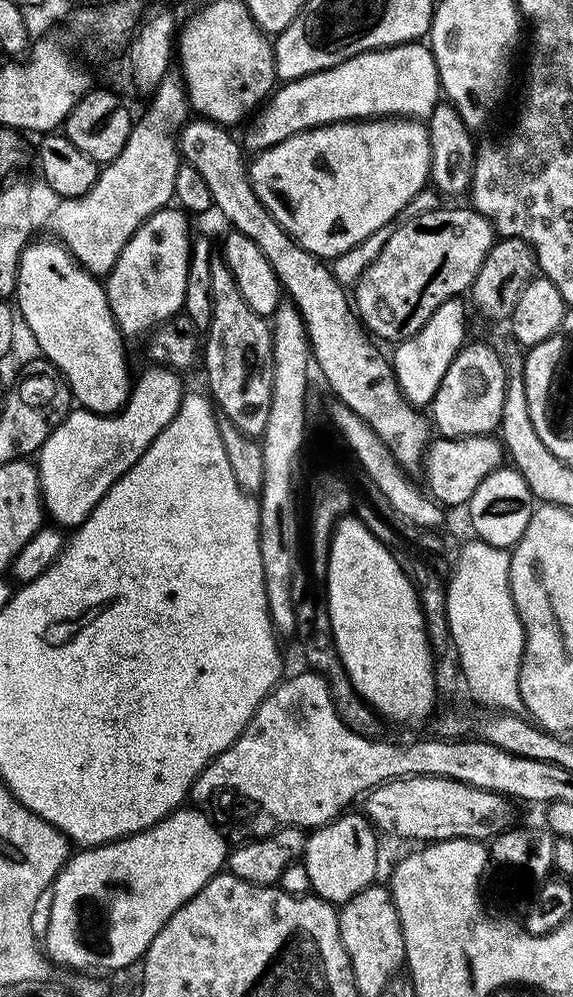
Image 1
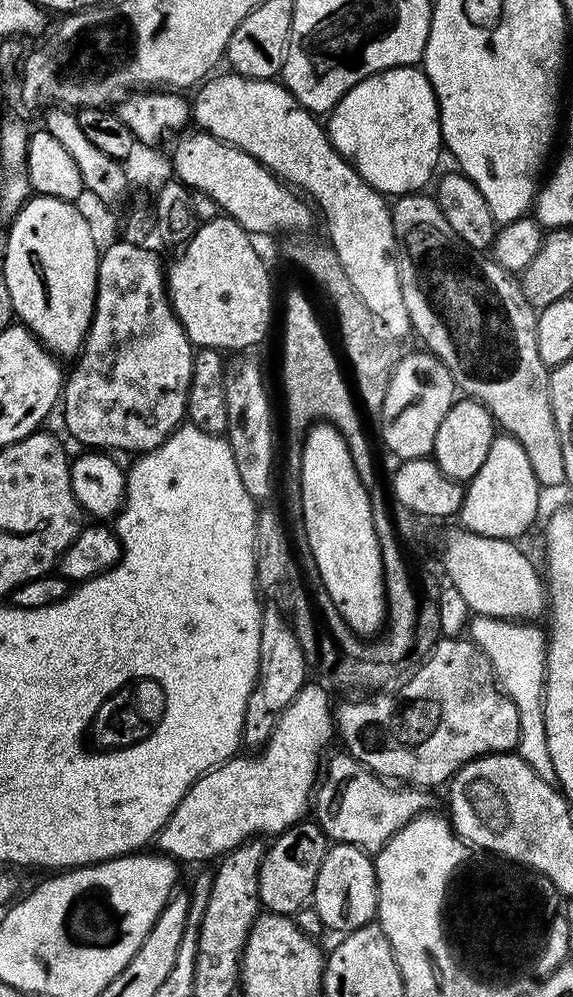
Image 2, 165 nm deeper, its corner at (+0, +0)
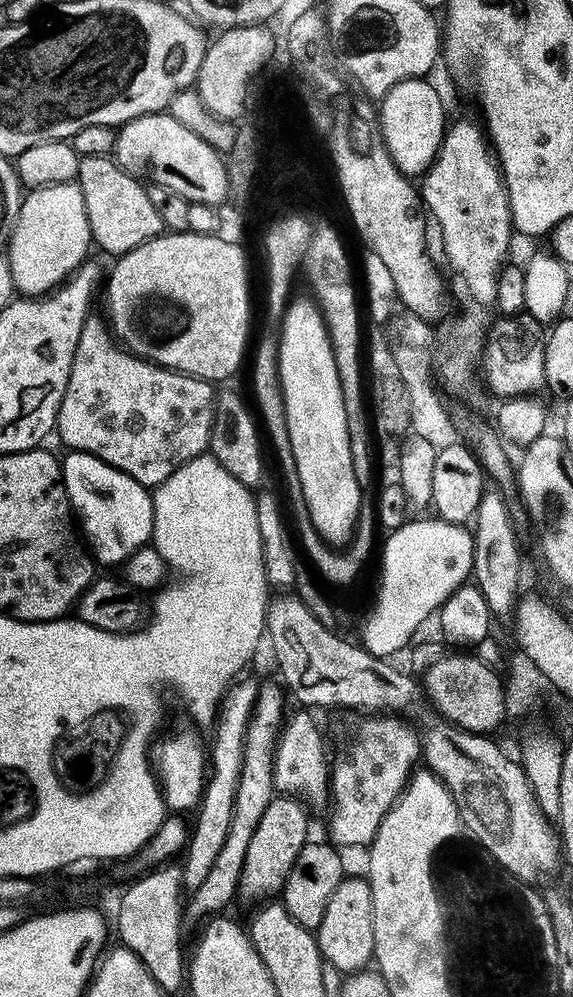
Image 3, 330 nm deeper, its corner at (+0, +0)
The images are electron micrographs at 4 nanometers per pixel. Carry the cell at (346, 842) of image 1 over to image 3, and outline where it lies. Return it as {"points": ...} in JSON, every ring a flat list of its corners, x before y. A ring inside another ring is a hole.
{"points":[[349,875,330,894,326,914,314,932,320,955,335,966,341,974,351,974,367,969,374,960,374,918,372,917,372,891,367,879]]}

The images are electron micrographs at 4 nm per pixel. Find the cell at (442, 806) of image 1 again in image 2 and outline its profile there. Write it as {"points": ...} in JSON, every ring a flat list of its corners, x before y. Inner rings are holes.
{"points":[[340,750,337,756,331,756,327,757,326,767,314,789,314,820,329,841,353,844,366,853,375,854,402,830,402,826,429,811,429,793,425,789,397,786,371,772,347,751]]}

